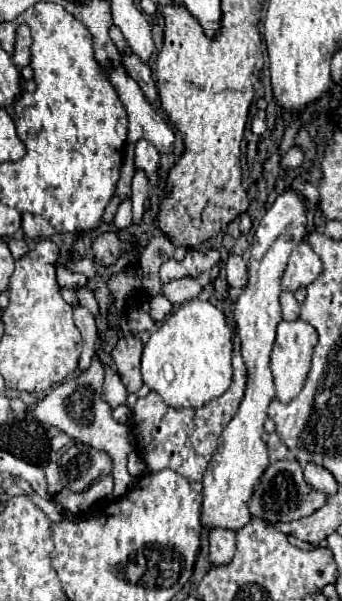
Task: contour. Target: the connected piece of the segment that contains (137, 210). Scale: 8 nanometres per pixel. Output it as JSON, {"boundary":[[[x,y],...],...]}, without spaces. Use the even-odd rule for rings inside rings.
{"boundary":[[[137,169],[135,177],[133,177],[133,193],[131,193],[131,201],[133,201],[133,221],[141,221],[143,217],[143,203],[149,197],[149,181],[145,171]]]}

